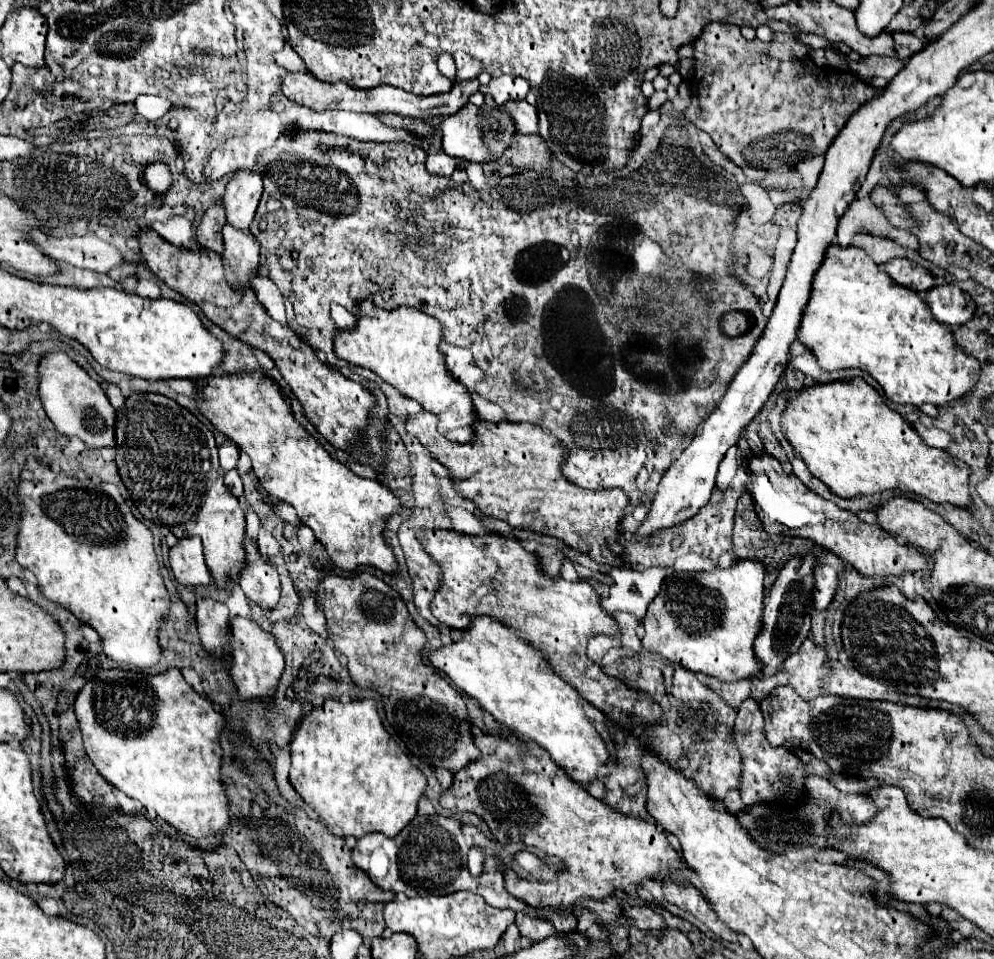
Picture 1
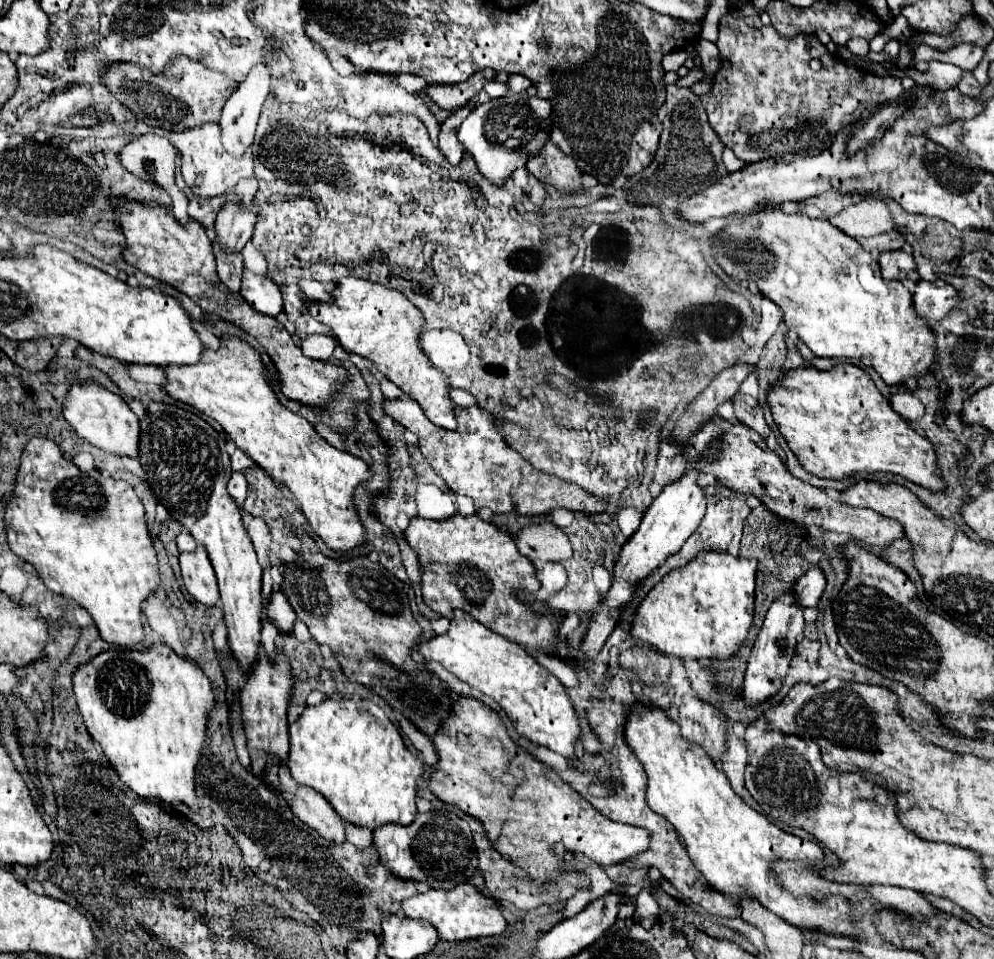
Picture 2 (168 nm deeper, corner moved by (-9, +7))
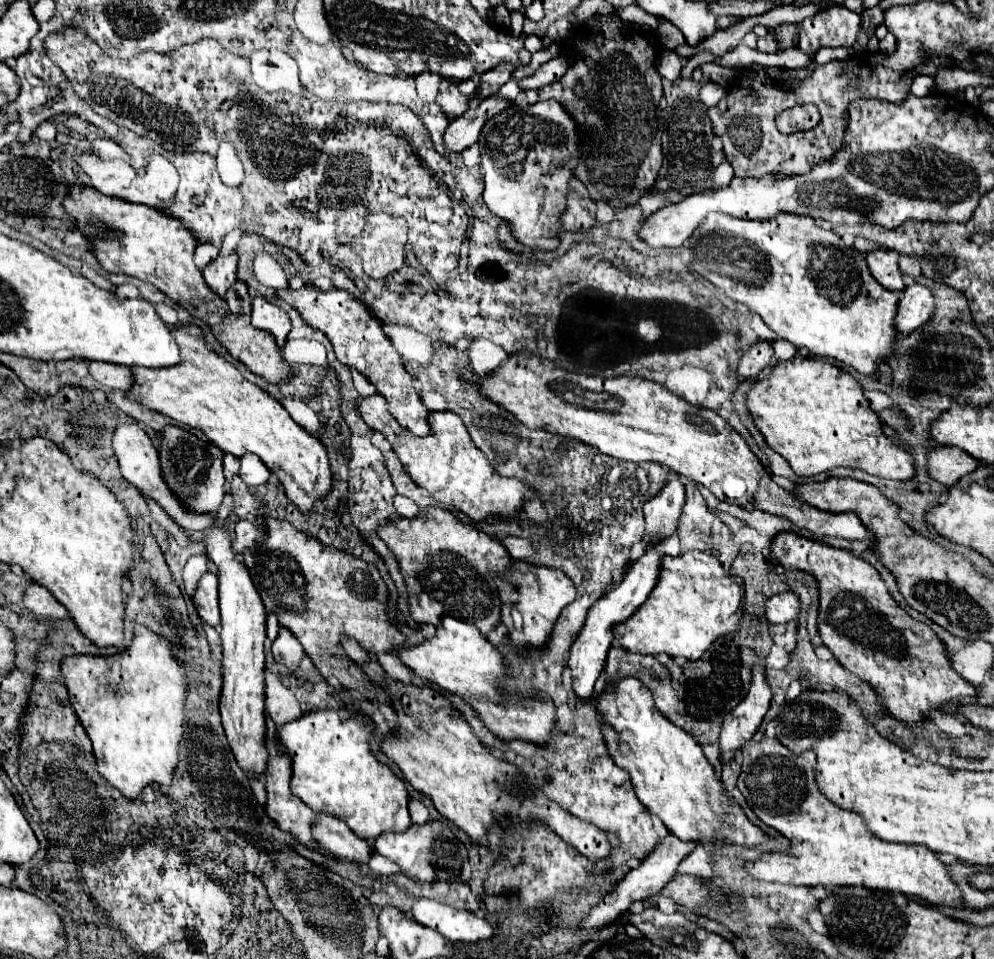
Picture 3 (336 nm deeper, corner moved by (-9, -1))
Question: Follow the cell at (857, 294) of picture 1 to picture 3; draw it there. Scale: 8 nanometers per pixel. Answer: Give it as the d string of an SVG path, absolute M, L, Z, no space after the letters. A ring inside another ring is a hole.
M710 213L688 239L692 249L692 271L722 289L728 299L746 305L782 339L796 347L806 347L814 357L832 357L854 367L862 375L874 375L878 361L892 353L896 343L894 309L898 295L886 291L870 275L864 255L844 245L844 241L824 231L812 217L778 213L770 221L734 219L722 213Z

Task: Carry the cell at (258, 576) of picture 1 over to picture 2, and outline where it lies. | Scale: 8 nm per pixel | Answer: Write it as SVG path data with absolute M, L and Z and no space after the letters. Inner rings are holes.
M272 591L268 599L268 619L274 623L282 633L290 633L296 621L296 613L286 601L286 595L282 591Z

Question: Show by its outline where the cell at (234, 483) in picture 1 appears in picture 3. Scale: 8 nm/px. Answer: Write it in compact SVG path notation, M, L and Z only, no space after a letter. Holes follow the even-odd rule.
M118 425L116 433L114 433L114 439L112 439L112 447L114 447L114 453L118 457L118 463L120 463L120 471L124 475L124 479L134 485L144 497L156 501L166 513L168 517L178 523L182 529L186 531L192 531L192 533L202 533L204 529L208 529L212 525L212 521L216 519L218 523L222 523L234 509L234 499L232 495L228 493L220 505L220 509L216 513L194 513L194 511L188 511L180 499L170 491L170 487L166 485L164 481L164 475L162 475L162 467L160 467L160 459L158 459L158 451L156 447L152 445L150 437L138 427L138 425Z

